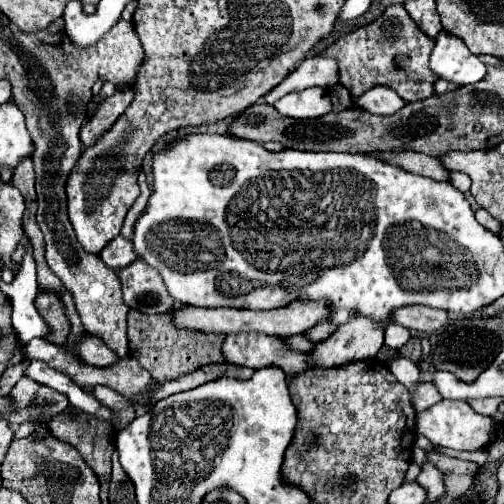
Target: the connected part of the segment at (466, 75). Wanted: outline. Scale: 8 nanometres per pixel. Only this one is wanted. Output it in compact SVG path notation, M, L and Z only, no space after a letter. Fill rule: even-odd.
M441 32L431 52L431 68L445 80L459 86L473 84L485 78L487 66L469 52L469 48L455 36Z

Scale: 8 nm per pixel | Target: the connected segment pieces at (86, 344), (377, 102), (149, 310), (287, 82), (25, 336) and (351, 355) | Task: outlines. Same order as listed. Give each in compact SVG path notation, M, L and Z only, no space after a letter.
M85 336L79 338L79 346L77 346L79 356L89 364L89 366L97 366L97 368L107 368L111 364L115 364L117 356L115 352L111 352L103 340L95 338L95 336Z
M375 86L367 90L363 96L357 96L353 104L371 114L393 114L405 106L405 102L397 96L397 92L387 86Z
M135 260L133 264L119 270L123 300L131 310L145 314L163 314L175 306L169 296L159 272L151 268L145 260Z
M311 56L301 62L301 66L291 72L279 86L275 86L271 92L265 94L265 102L273 104L279 100L283 94L293 92L293 90L303 90L311 86L321 86L321 88L333 88L339 84L339 62L329 56Z
M27 244L27 254L23 258L21 270L13 278L13 282L3 282L3 294L13 304L13 316L11 324L17 332L17 340L21 346L25 346L31 338L43 338L49 328L39 316L33 300L37 296L37 272L35 272L35 260L31 256L31 244Z
M353 316L331 338L319 342L311 350L311 358L319 368L341 366L351 360L375 358L383 346L383 330L391 322L391 316L379 324L369 316Z

